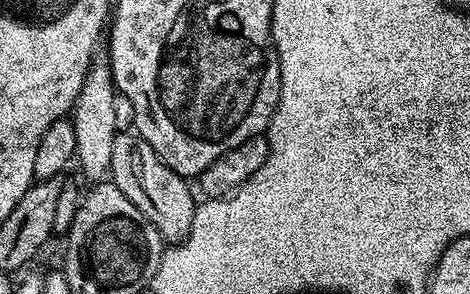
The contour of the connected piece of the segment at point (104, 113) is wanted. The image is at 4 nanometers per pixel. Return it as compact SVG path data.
M97 59L89 66L83 87L71 110L71 120L75 127L76 164L81 164L81 173L89 183L104 181L109 177L111 167L111 147L115 147L117 125L117 101L119 94L113 83L113 73L108 60Z

